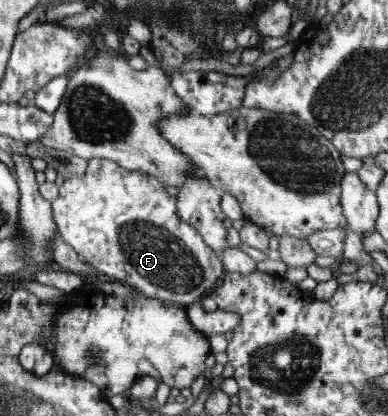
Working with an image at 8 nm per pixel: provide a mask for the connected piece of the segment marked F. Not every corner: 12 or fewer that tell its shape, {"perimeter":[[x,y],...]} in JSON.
{"perimeter":[[90,159],[52,202],[86,263],[188,308],[226,273],[154,176]]}

